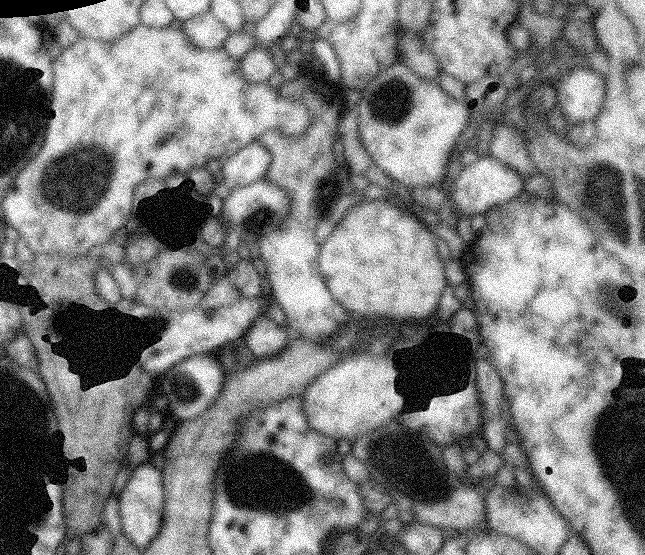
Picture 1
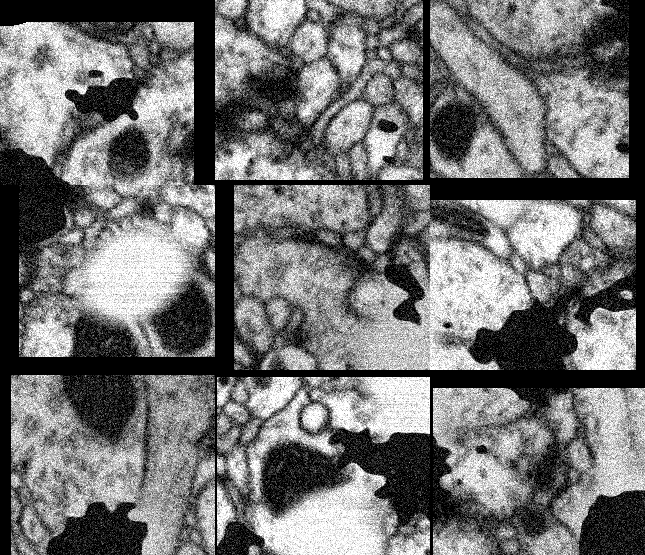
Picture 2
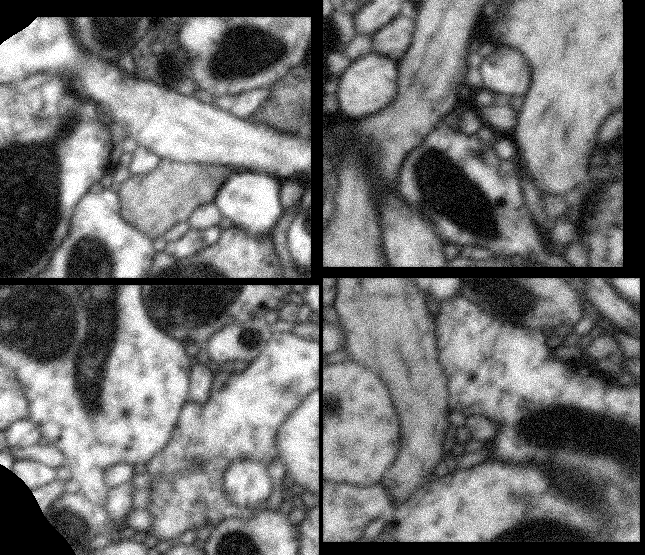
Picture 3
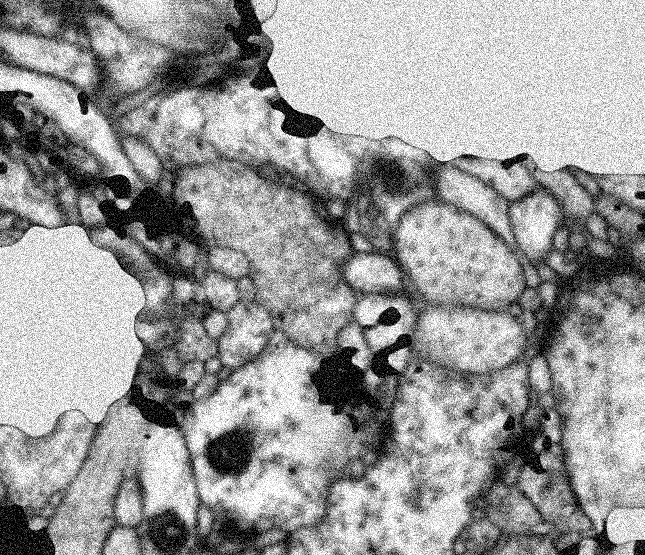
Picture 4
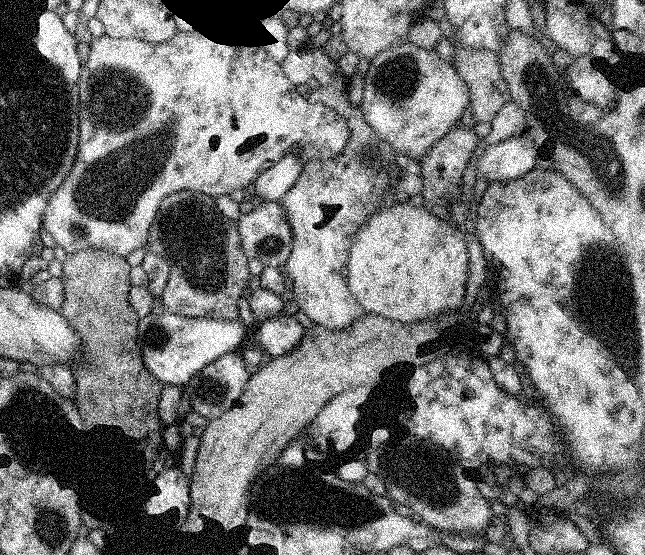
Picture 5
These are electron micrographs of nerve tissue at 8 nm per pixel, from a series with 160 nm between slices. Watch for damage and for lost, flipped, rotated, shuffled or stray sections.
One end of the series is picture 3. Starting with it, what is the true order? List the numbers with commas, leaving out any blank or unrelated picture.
3, 5, 1, 2, 4

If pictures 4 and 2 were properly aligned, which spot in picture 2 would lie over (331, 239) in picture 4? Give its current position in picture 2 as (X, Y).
(366, 278)

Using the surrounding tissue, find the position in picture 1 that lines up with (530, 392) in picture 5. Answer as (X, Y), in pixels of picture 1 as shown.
(505, 372)

